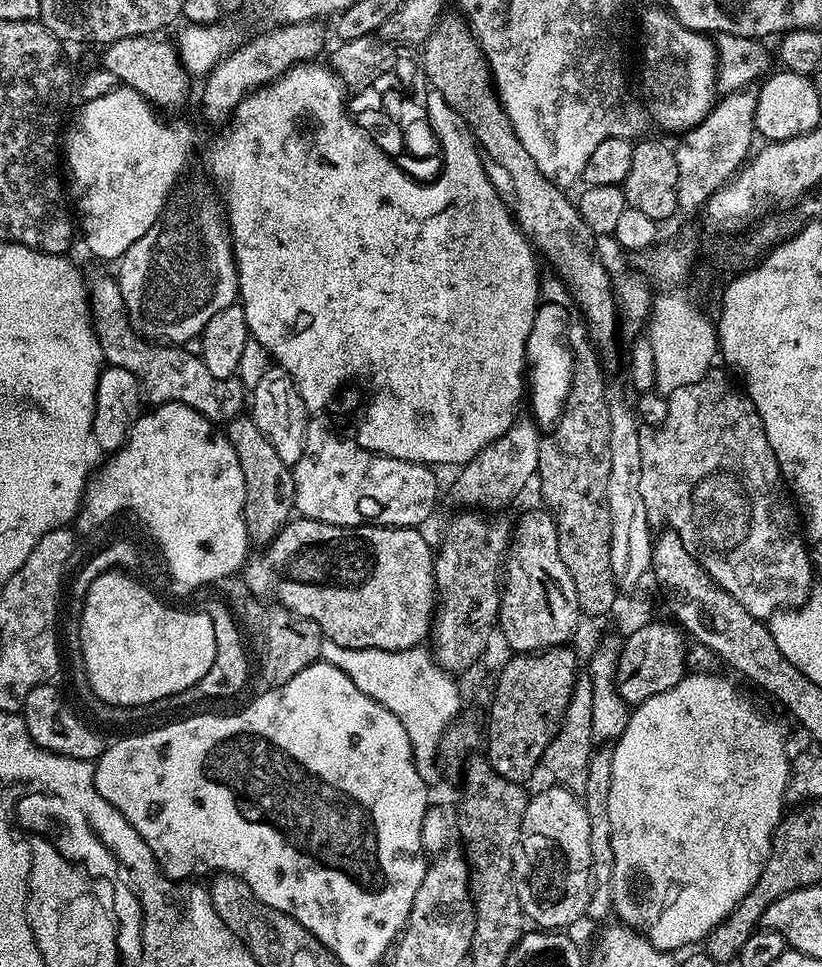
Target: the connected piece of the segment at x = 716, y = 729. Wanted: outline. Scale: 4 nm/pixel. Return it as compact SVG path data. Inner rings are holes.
M700 670L695 673L697 676L691 674L685 675L682 680L672 688L666 690L664 693L654 694L653 697L646 698L641 704L635 705L631 709L628 725L620 739L615 741L614 747L611 749L612 755L612 777L610 778L609 790L609 816L610 816L610 834L612 835L612 852L614 854L613 862L613 877L610 878L612 907L611 911L614 913L615 919L619 923L629 927L640 930L641 935L647 937L654 947L660 951L677 951L676 948L692 944L700 941L700 943L707 939L709 933L712 932L714 926L718 926L727 916L730 915L738 906L738 902L742 902L742 898L746 898L746 894L750 894L750 890L758 882L758 878L764 869L764 863L767 862L769 854L772 852L772 837L776 835L776 826L782 819L782 813L785 811L786 797L788 794L788 773L790 771L790 752L788 756L788 748L784 745L784 728L772 716L764 716L764 712L747 696L744 692L739 692L730 681L724 676L708 676L707 671Z

